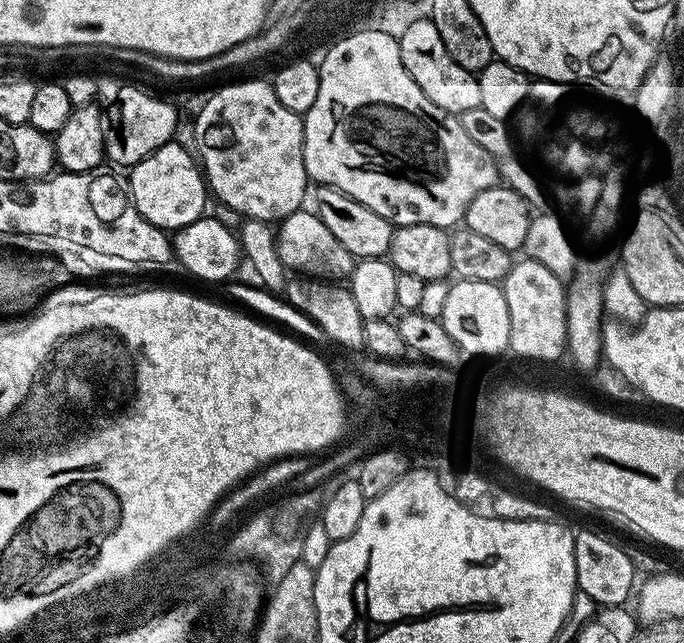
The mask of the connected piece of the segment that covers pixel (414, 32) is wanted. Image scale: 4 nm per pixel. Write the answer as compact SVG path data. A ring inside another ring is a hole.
M425 18L406 26L399 33L398 39L402 50L402 66L406 66L410 78L418 82L422 94L426 94L434 106L453 114L480 106L476 76L458 66L458 62L446 54L446 46L442 46L442 34L438 34L438 26L434 26L432 19Z

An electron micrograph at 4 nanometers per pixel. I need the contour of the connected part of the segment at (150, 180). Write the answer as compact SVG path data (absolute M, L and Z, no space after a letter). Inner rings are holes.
M169 142L154 150L149 156L142 158L142 162L133 164L126 176L126 187L131 195L132 205L139 210L142 218L165 230L185 228L206 212L206 181L201 165L191 151L188 153L182 145L176 143Z

